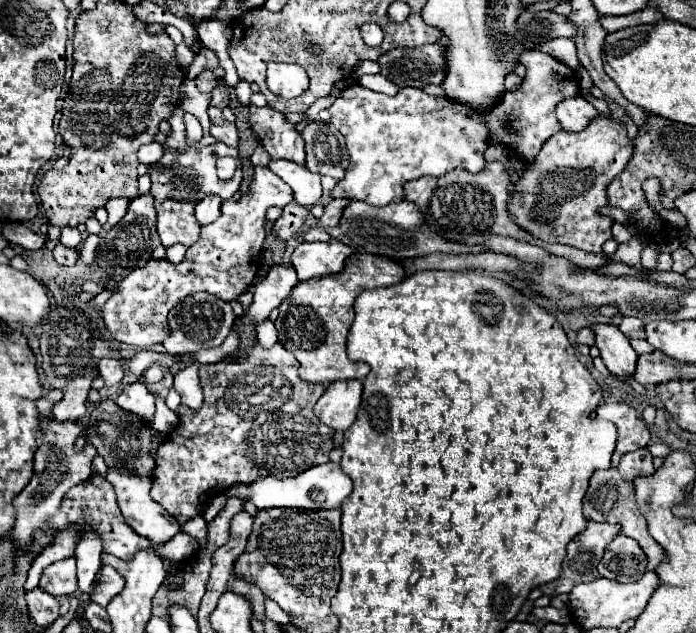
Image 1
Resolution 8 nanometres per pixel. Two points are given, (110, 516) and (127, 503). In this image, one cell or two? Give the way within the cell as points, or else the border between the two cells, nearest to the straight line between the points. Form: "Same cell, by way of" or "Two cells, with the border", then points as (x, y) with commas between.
Two cells, with the border (105, 477), (114, 486), (118, 509), (124, 521), (138, 535), (151, 539), (152, 550)

